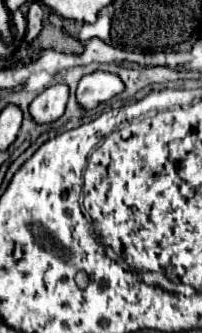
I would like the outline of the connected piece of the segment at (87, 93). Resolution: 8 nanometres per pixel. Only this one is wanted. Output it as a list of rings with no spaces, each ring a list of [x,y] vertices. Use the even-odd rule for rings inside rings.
[[[95,71],[91,75],[85,75],[79,81],[75,97],[77,97],[77,103],[81,105],[81,109],[91,111],[97,105],[101,105],[103,101],[109,101],[111,97],[119,95],[121,91],[123,91],[123,83],[117,75]]]

